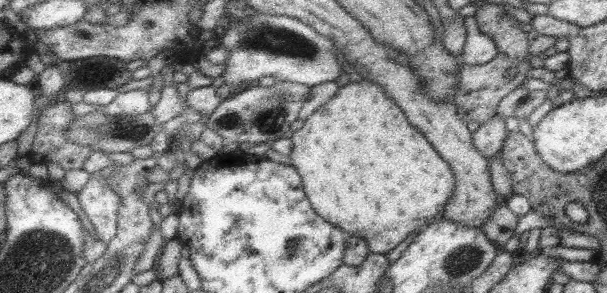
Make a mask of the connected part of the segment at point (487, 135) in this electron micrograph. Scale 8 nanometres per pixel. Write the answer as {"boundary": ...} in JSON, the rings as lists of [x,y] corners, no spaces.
{"boundary":[[[495,113],[471,133],[471,140],[482,157],[490,158],[502,149],[507,132],[504,127],[504,118]]]}

